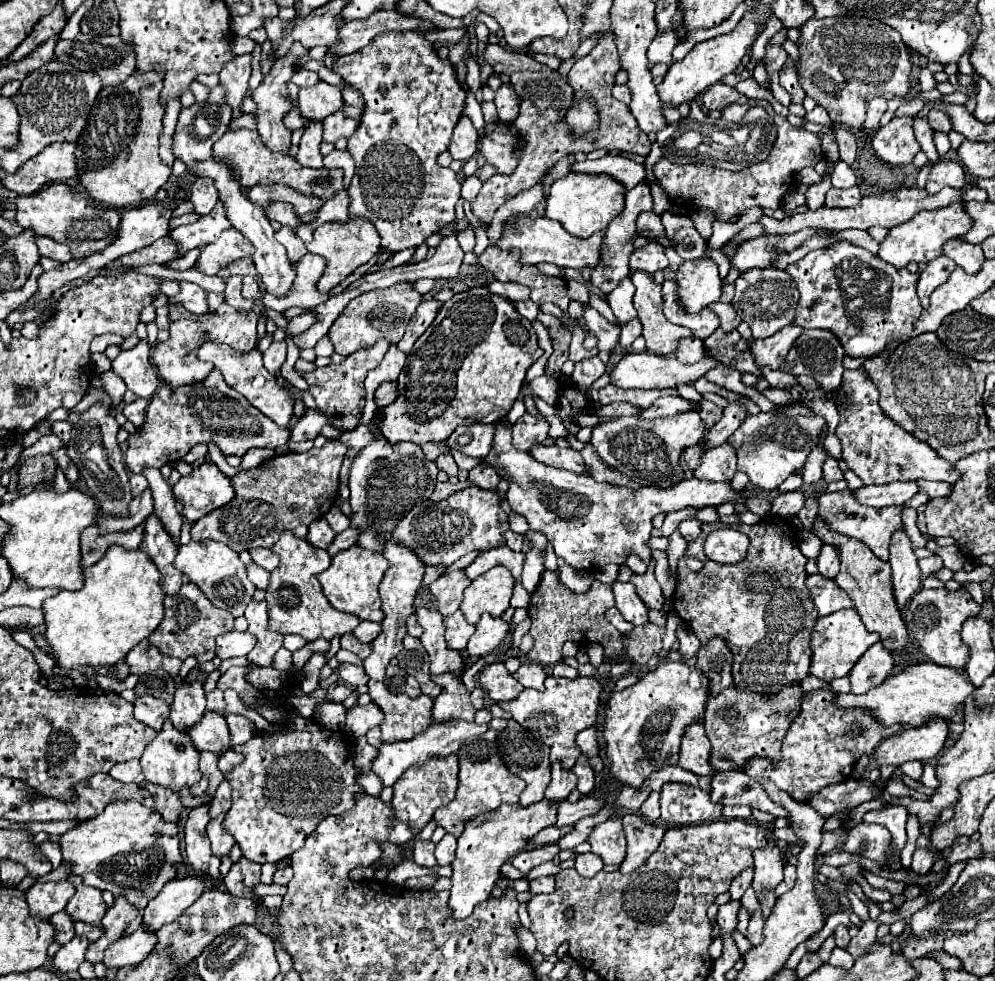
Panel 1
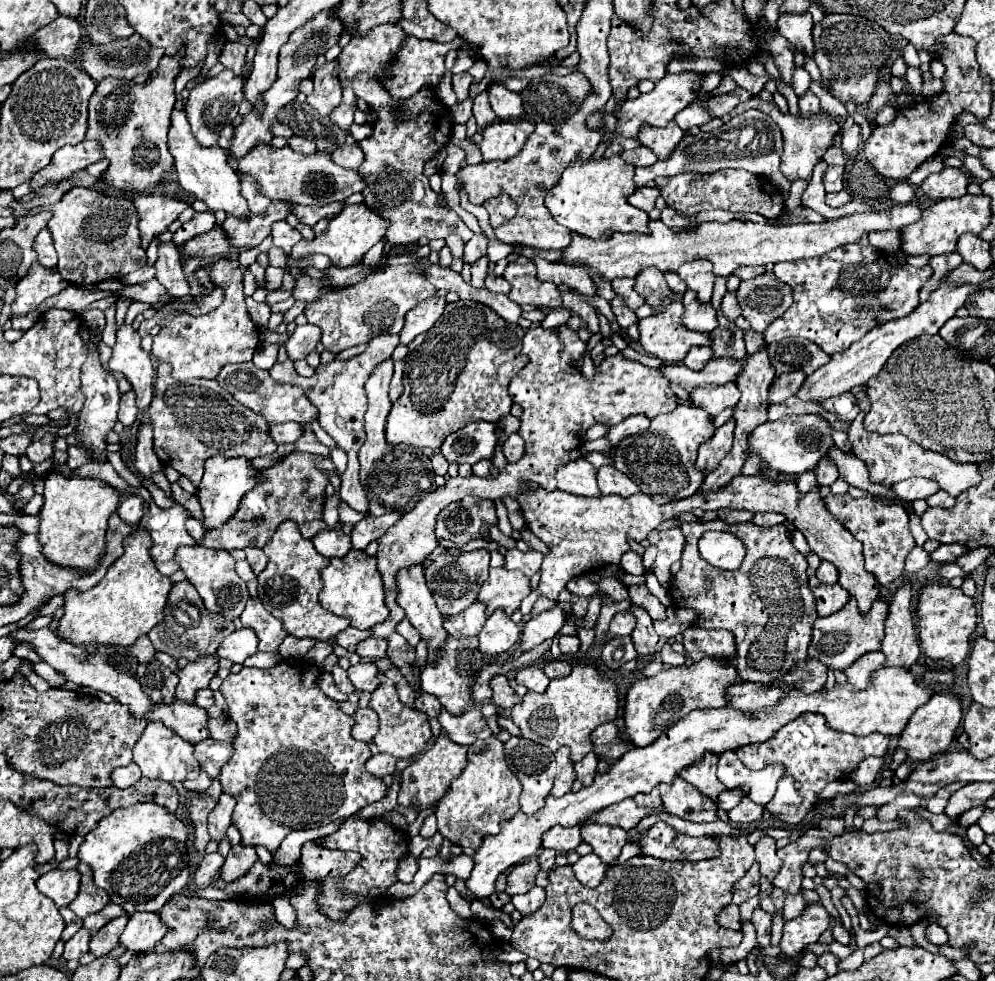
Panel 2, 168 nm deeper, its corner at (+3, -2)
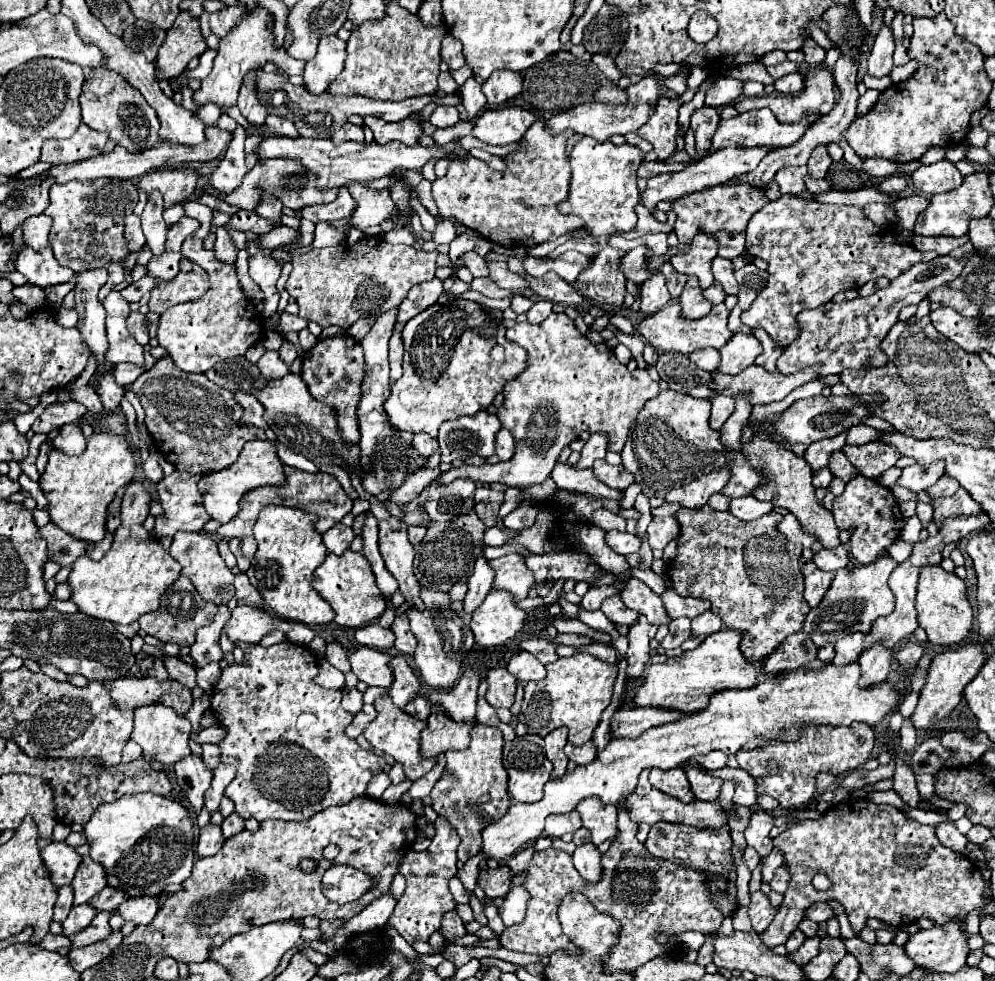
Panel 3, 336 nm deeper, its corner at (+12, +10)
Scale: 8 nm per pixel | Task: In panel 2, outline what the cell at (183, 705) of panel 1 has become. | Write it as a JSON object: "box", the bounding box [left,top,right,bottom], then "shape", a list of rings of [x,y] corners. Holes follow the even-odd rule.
{"box":[176,654,220,702],"shape":[[[216,654],[198,658],[196,662],[188,662],[188,666],[178,672],[180,684],[176,688],[176,698],[184,700],[184,702],[194,702],[196,690],[206,688],[210,684],[210,680],[216,676],[218,668],[220,666],[218,666]]]}

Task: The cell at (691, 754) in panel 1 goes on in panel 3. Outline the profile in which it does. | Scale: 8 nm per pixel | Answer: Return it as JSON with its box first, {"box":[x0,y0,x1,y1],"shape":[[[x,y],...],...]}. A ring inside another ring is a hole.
{"box":[683,764,723,800],"shape":[[[691,764],[683,768],[687,774],[687,780],[691,782],[691,790],[697,800],[715,800],[719,796],[723,780],[717,776],[711,776],[701,764]]]}

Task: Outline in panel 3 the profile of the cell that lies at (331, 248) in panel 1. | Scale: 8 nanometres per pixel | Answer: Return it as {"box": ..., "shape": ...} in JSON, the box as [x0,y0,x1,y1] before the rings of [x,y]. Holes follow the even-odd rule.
{"box":[349,184,395,230],"shape":[[[351,184],[349,192],[357,202],[357,208],[349,218],[349,222],[353,224],[351,228],[365,230],[369,226],[379,226],[395,210],[395,204],[389,198],[387,190],[371,190],[361,184]]]}

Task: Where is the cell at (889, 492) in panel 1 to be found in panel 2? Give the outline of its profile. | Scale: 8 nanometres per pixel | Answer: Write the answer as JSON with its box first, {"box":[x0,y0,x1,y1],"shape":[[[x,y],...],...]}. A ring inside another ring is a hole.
{"box":[892,478,938,500],"shape":[[[916,478],[916,480],[902,480],[900,484],[892,486],[894,494],[902,500],[924,500],[928,496],[932,496],[934,492],[938,492],[938,484],[934,480],[924,480],[924,478]]]}

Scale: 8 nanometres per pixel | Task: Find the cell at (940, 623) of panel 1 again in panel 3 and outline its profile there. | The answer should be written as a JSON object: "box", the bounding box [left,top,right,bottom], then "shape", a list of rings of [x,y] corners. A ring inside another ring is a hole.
{"box":[917,566,973,646],"shape":[[[923,566],[917,584],[917,620],[927,632],[927,640],[937,646],[955,646],[971,630],[973,610],[965,596],[965,582],[941,566]]]}

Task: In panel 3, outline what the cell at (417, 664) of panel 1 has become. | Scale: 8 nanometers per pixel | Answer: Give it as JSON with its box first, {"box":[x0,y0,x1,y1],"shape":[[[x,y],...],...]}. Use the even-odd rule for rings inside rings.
{"box":[403,696,431,720],"shape":[[[417,696],[417,698],[411,700],[411,704],[407,704],[403,710],[405,710],[407,714],[411,714],[411,716],[417,716],[419,720],[427,720],[427,716],[431,714],[431,702],[425,700],[423,696]]]}

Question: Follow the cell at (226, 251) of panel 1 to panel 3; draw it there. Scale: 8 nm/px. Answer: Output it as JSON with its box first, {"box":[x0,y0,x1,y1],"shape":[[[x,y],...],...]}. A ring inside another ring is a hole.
{"box":[225,158,337,212],"shape":[[[273,158],[273,160],[265,160],[263,164],[257,164],[253,170],[249,170],[249,174],[243,178],[243,184],[225,196],[225,202],[229,206],[237,206],[241,210],[249,210],[253,212],[257,206],[259,206],[259,200],[263,198],[263,192],[275,196],[277,200],[283,202],[283,206],[291,208],[291,210],[299,210],[303,206],[309,206],[309,204],[327,204],[327,202],[333,202],[335,200],[335,194],[337,190],[329,190],[329,192],[319,192],[315,190],[315,176],[311,172],[307,172],[299,162],[295,160],[285,160],[285,158]]]}

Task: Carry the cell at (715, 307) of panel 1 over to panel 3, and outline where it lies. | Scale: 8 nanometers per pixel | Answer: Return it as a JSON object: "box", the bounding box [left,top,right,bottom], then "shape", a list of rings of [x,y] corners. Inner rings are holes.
{"box":[713,256,739,294],"shape":[[[717,256],[713,260],[713,276],[715,276],[715,282],[719,282],[723,286],[723,292],[725,294],[737,294],[739,288],[737,288],[737,280],[733,276],[733,268],[731,268],[731,260],[725,260],[721,256]]]}

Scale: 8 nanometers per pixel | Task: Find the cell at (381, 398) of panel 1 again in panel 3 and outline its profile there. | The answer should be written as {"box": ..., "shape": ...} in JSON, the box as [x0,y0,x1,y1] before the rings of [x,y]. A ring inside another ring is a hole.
{"box":[389,332,403,380],"shape":[[[395,332],[389,340],[389,364],[391,364],[391,380],[401,378],[401,360],[403,360],[403,342],[401,334]]]}

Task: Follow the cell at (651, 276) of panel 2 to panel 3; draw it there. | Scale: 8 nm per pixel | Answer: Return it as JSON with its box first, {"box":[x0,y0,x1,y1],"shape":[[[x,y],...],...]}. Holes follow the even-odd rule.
{"box":[641,272,671,312],"shape":[[[653,272],[653,276],[641,286],[641,312],[657,312],[671,299],[665,284],[665,276],[661,272]]]}

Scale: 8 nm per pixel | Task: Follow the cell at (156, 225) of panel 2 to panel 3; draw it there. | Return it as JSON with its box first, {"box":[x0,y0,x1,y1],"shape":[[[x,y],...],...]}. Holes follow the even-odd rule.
{"box":[137,170,197,208],"shape":[[[161,170],[141,176],[137,182],[137,190],[151,194],[153,190],[163,194],[165,208],[185,202],[197,186],[197,172],[195,170]]]}

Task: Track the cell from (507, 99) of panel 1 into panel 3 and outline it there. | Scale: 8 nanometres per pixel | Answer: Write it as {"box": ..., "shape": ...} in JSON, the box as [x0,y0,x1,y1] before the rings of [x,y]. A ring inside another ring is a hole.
{"box":[483,70,521,108],"shape":[[[495,70],[483,82],[483,94],[491,108],[503,104],[505,100],[517,96],[521,92],[521,74],[511,70]]]}

